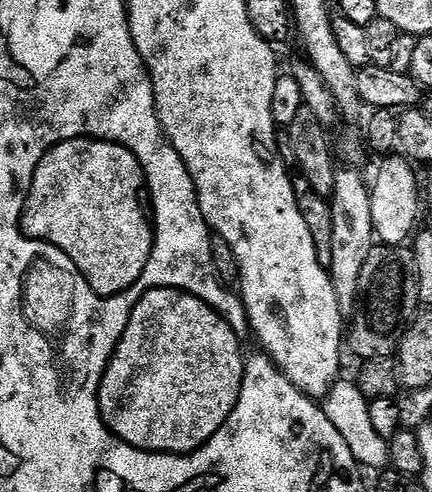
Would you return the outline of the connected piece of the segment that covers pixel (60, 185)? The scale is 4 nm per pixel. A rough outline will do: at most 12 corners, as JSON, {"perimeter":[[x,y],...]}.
{"perimeter":[[123,144],[42,155],[29,240],[64,250],[95,294],[144,274],[154,230]]}

